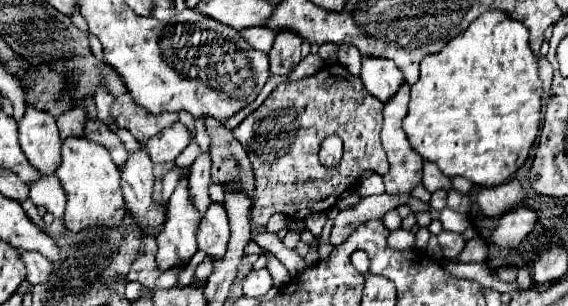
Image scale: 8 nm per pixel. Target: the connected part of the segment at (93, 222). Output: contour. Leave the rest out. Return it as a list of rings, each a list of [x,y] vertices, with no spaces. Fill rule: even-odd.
[[[67,138],[61,148],[61,166],[55,172],[65,194],[67,206],[63,224],[69,232],[81,232],[87,226],[119,228],[125,218],[125,202],[121,192],[121,174],[111,160],[107,148],[87,140],[87,138]]]

